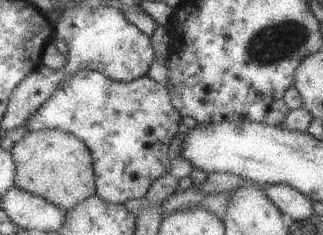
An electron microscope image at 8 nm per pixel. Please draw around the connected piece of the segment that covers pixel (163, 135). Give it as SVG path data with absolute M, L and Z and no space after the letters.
M81 69L77 75L69 75L61 85L51 93L27 121L27 131L59 129L72 133L85 143L93 159L96 195L112 204L124 204L129 200L140 200L147 193L152 183L161 175L170 173L171 164L167 151L171 141L181 131L181 114L173 107L169 91L164 83L159 83L149 76L143 76L130 82L113 81L99 71Z

